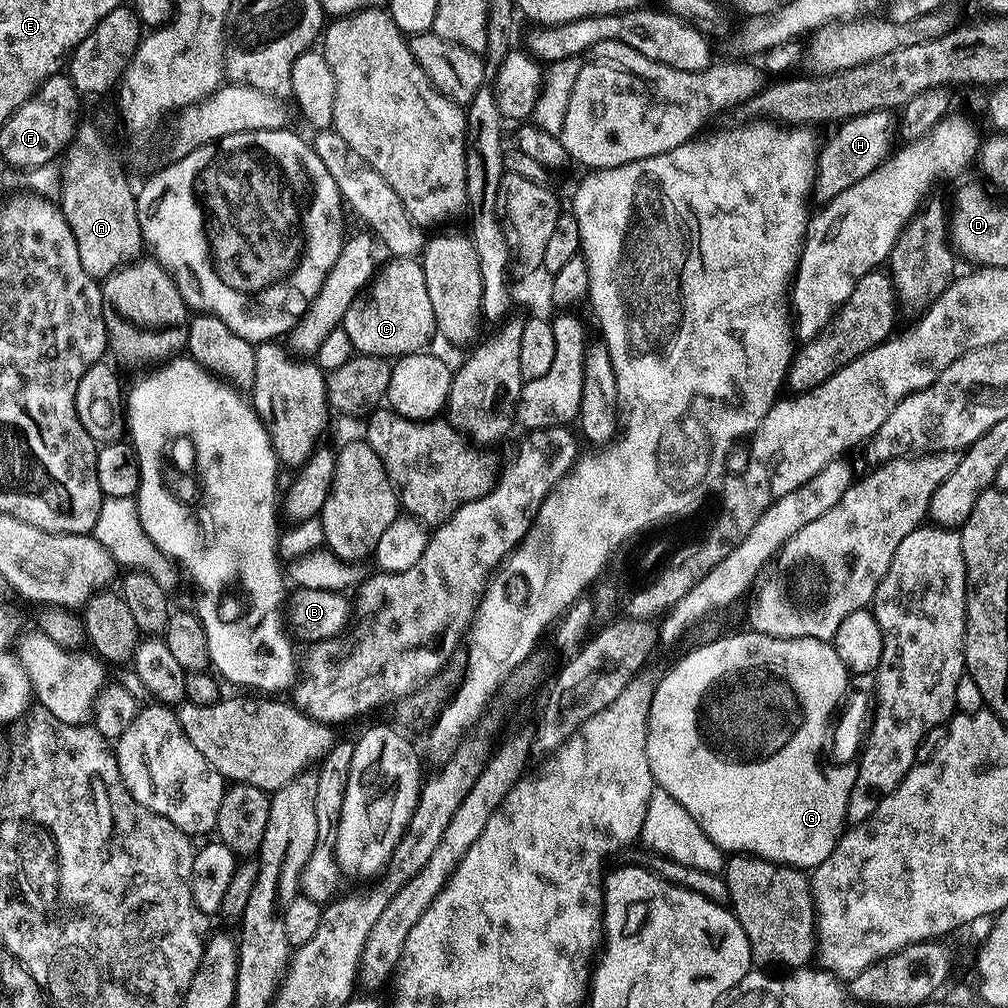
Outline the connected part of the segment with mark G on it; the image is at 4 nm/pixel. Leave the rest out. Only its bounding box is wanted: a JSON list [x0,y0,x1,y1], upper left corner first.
[646,630,858,870]

